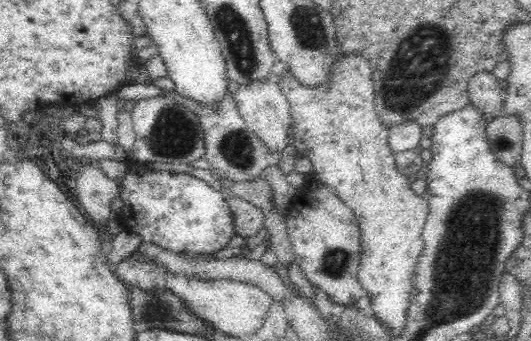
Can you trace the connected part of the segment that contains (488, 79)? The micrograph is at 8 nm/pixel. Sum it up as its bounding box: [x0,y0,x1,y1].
[467,71,504,121]

